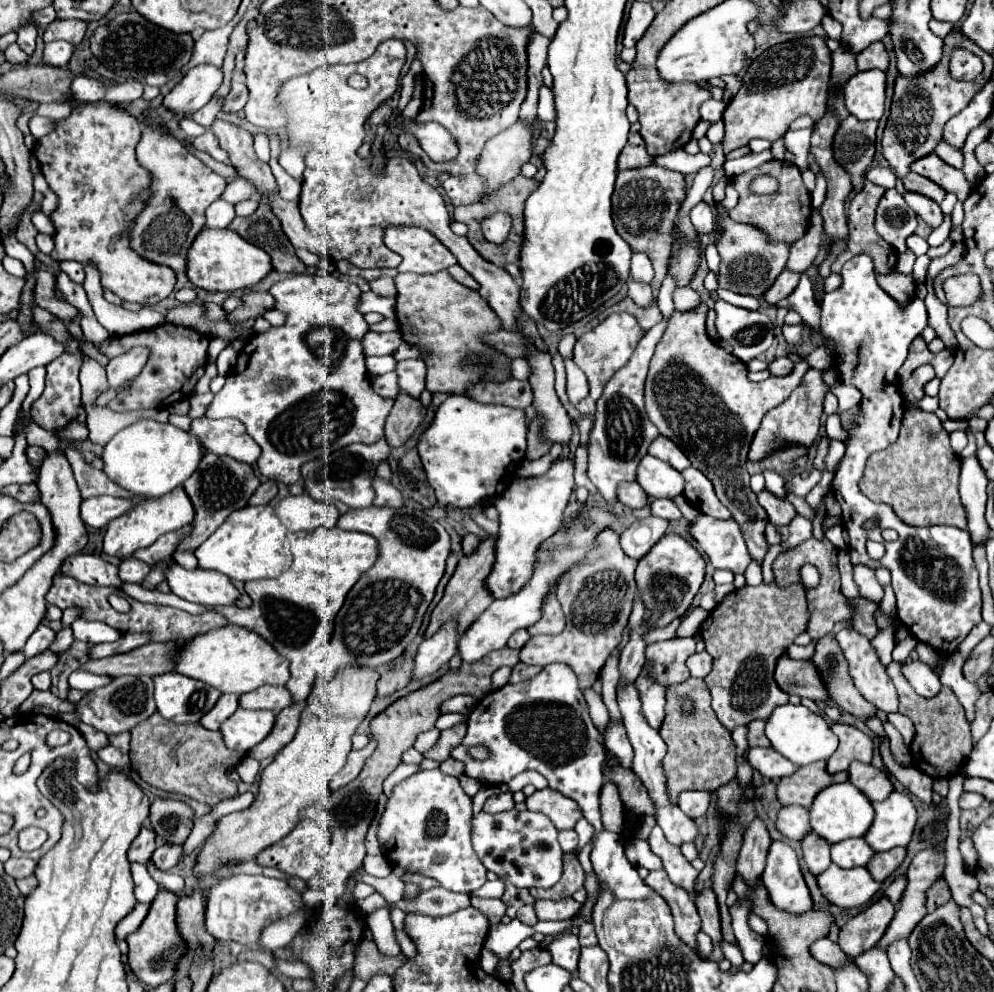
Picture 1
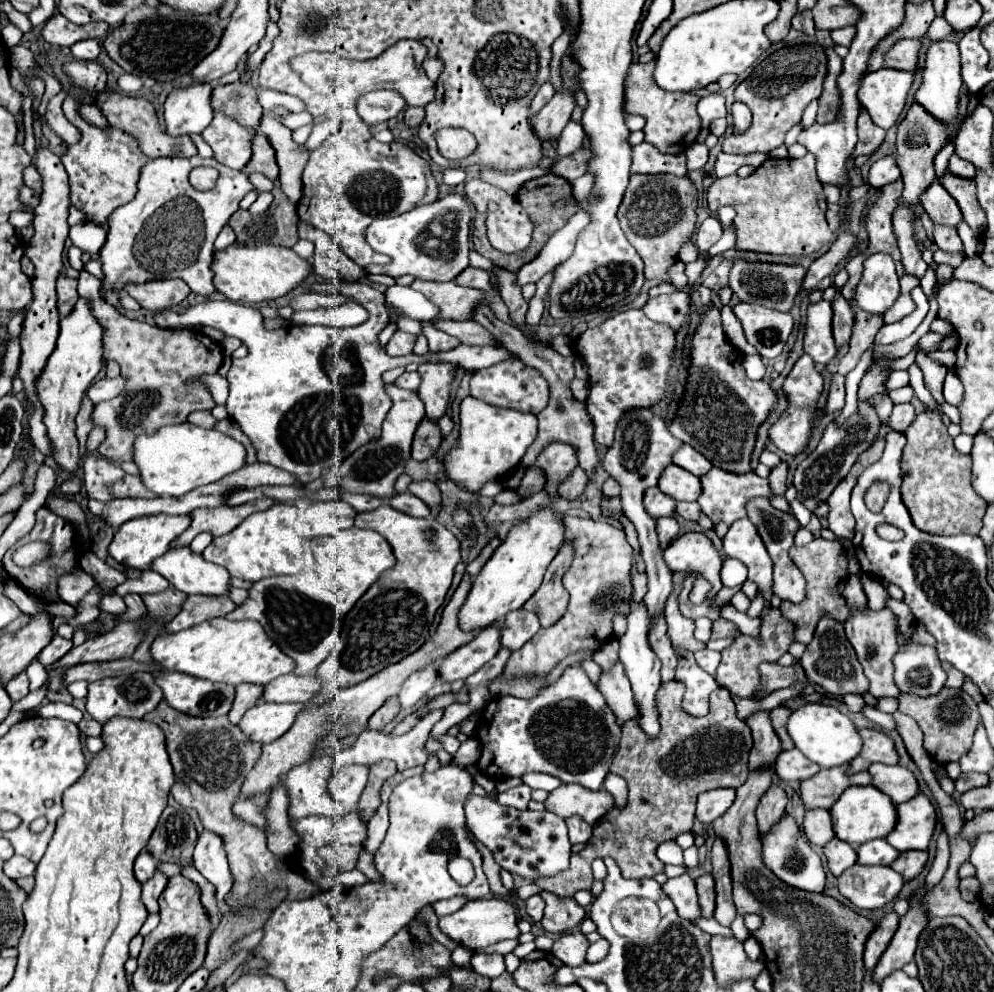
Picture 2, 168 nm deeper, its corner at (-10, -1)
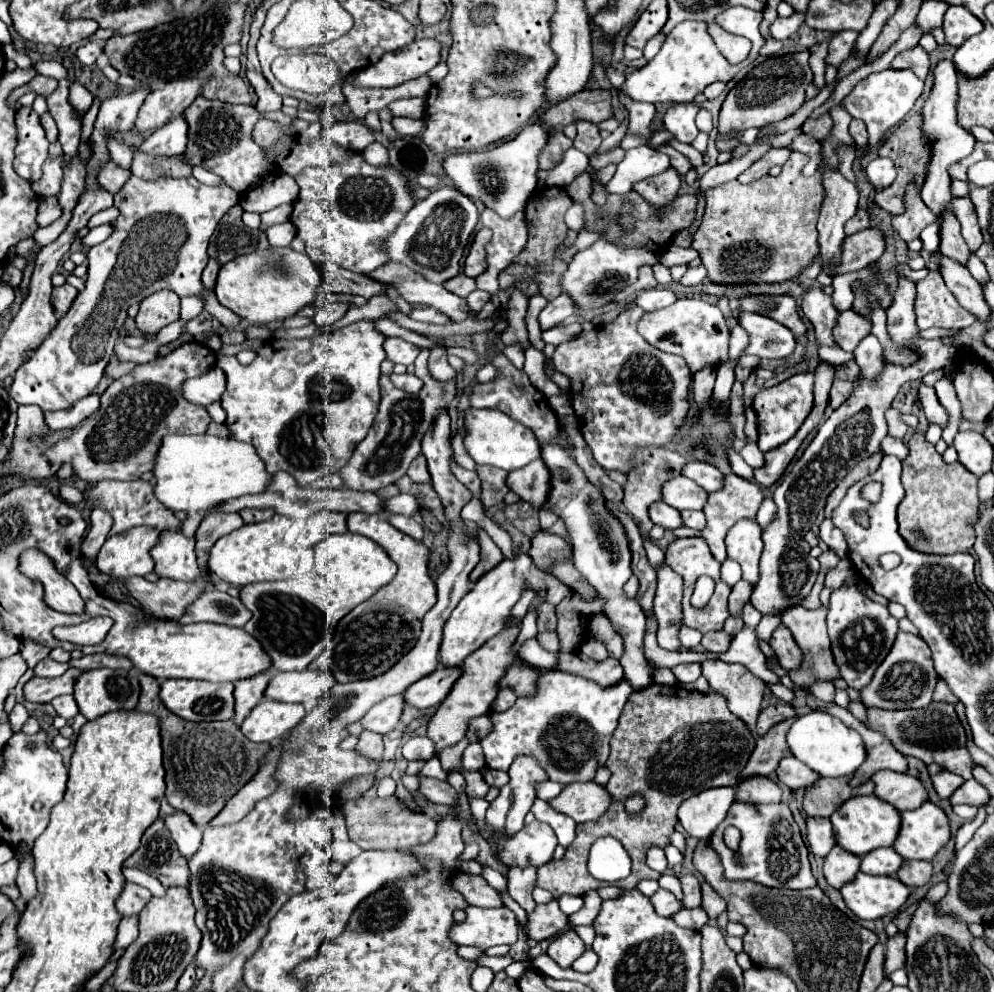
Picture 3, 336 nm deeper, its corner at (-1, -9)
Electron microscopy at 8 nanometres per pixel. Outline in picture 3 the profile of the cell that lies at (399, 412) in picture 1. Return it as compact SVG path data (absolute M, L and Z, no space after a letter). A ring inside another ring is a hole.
M420 454L408 468L408 476L412 478L412 482L430 482L430 474L426 468L426 458Z

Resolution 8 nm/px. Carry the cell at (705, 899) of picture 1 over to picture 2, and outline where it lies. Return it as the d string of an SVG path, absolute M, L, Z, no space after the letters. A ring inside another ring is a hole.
M703 874L697 880L697 896L701 902L701 912L703 918L713 918L715 914L715 880L711 874Z

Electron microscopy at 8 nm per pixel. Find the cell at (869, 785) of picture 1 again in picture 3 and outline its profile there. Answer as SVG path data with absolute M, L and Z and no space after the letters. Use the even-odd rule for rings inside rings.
M880 770L872 776L876 782L874 794L886 802L890 802L894 808L900 812L904 810L916 810L928 800L926 786L922 780L910 776L910 774L900 774L892 770Z

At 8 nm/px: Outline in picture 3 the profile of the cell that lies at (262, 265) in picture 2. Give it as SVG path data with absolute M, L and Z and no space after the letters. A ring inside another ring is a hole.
M266 248L254 254L246 254L226 262L216 280L216 298L222 306L236 312L250 324L270 324L282 322L294 316L304 306L310 306L316 298L316 290L322 282L322 272L318 264L310 260L306 252L296 252L286 248Z

